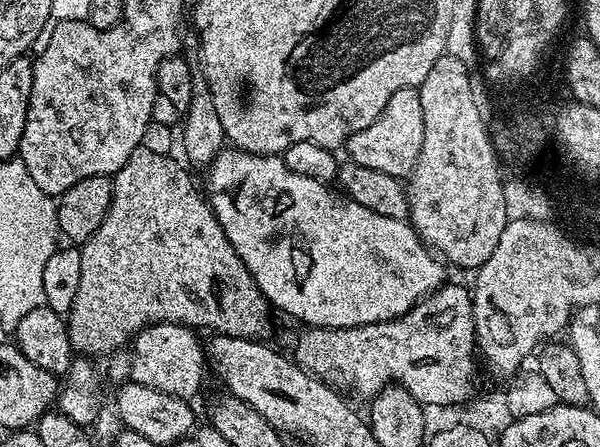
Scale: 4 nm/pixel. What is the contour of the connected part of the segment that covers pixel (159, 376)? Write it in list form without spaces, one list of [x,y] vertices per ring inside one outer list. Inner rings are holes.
[[[153,323],[144,327],[131,343],[133,364],[129,373],[132,382],[171,393],[171,397],[193,401],[205,371],[207,375],[207,351],[203,343],[197,340],[197,335],[194,328],[184,323]]]

